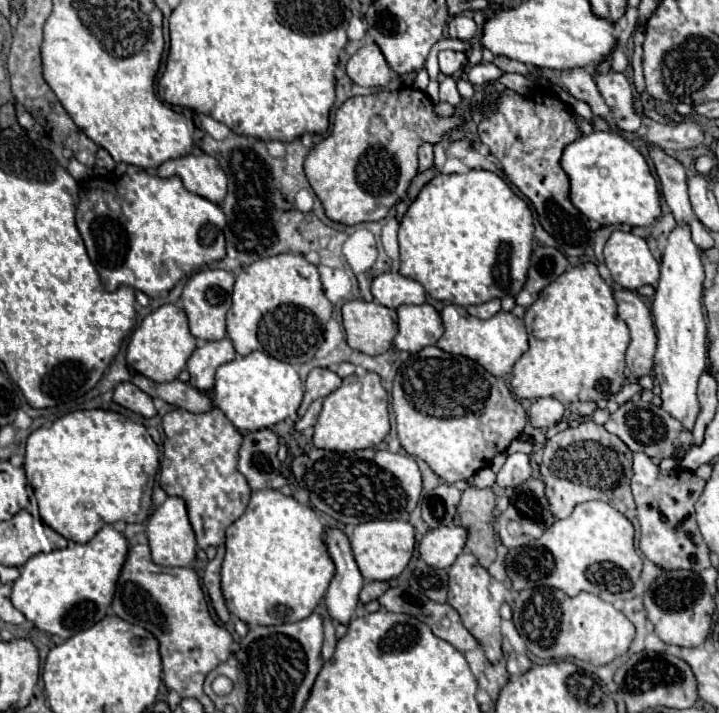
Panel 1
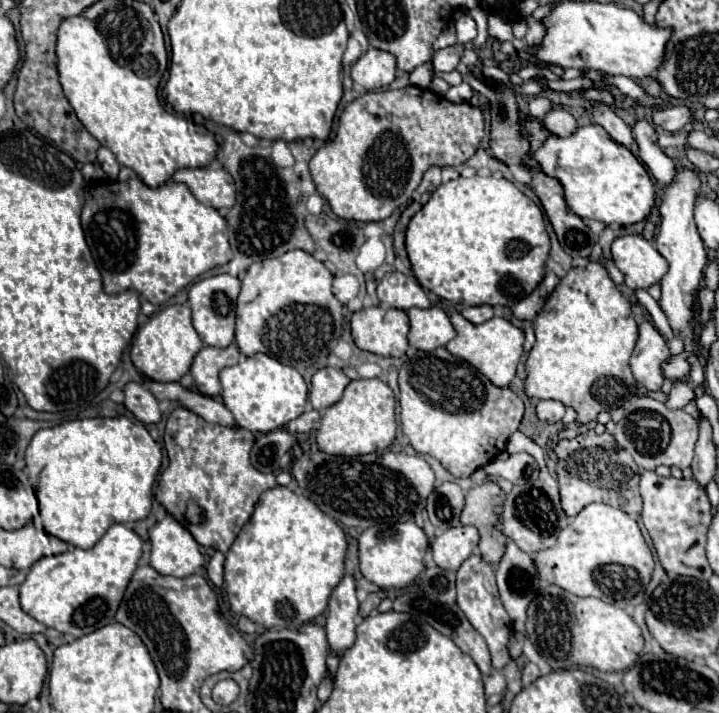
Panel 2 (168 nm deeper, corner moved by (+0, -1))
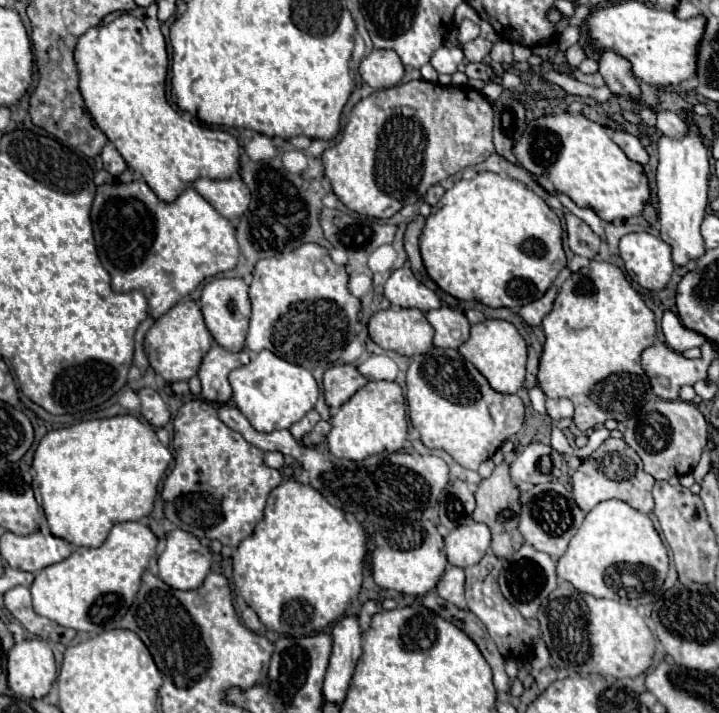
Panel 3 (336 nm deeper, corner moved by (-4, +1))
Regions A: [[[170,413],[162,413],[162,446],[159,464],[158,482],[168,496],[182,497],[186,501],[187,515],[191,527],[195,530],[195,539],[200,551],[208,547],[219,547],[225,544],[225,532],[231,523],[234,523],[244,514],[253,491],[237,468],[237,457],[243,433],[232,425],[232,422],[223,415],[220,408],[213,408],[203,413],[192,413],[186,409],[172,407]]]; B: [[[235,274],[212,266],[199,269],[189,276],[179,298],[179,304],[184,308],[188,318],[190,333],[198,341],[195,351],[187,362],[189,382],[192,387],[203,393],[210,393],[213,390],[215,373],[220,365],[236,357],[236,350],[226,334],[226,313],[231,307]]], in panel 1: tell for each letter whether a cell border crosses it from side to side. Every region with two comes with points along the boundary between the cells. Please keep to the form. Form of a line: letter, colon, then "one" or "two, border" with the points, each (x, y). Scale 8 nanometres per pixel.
A: one
B: two, border (226, 336), (217, 340), (198, 341)

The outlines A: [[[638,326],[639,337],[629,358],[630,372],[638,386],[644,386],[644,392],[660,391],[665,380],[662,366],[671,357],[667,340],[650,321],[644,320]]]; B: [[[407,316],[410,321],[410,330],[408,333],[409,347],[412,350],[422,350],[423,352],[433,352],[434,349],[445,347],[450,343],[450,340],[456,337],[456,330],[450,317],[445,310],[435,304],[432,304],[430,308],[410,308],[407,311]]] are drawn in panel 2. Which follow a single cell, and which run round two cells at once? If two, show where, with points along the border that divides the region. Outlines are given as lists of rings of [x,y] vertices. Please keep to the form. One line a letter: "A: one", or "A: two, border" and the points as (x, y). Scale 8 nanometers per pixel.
A: one
B: one

